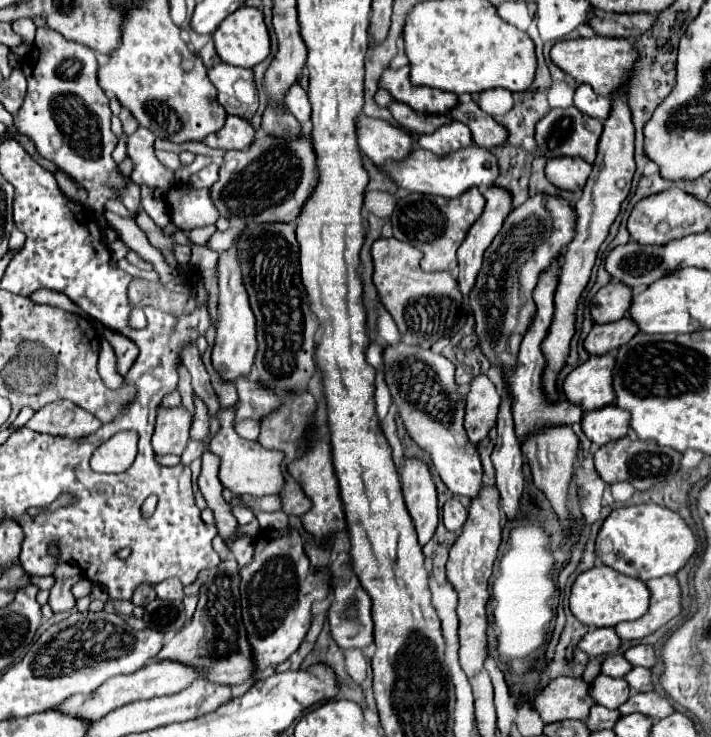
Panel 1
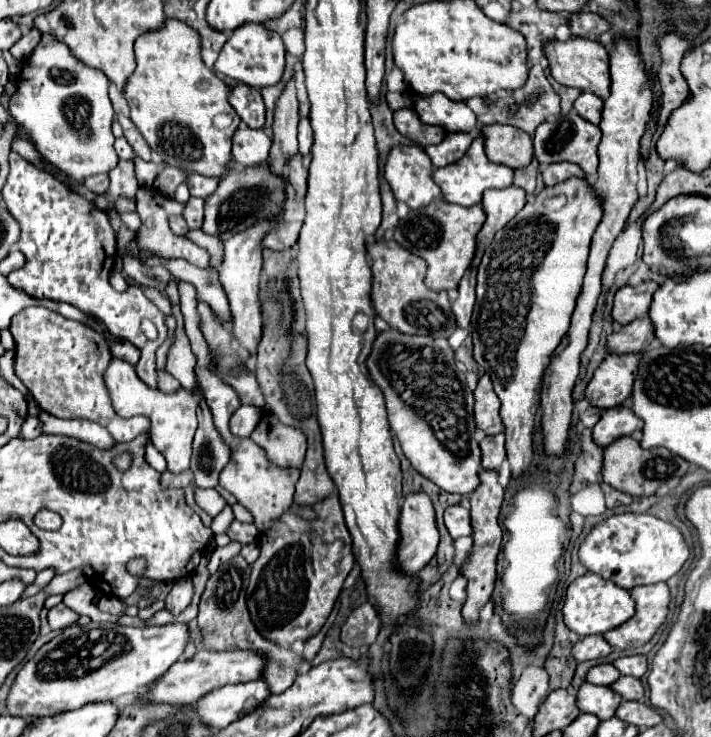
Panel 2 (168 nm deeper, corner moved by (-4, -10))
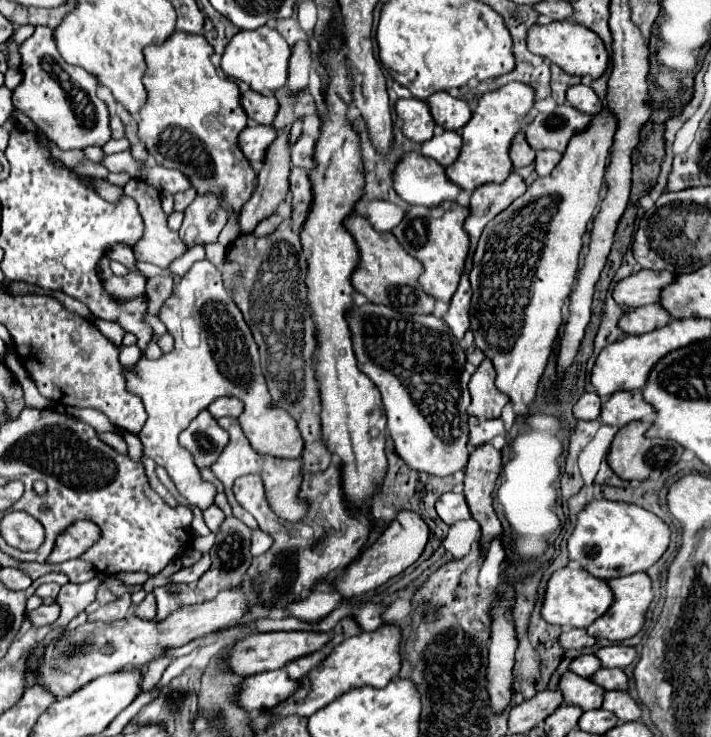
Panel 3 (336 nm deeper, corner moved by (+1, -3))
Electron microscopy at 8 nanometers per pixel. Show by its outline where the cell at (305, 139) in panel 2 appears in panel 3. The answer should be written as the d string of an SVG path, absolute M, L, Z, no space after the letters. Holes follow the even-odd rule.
M302 135L298 139L298 143L292 147L292 163L296 167L302 167L306 171L312 171L314 169L314 145L316 141L308 135Z

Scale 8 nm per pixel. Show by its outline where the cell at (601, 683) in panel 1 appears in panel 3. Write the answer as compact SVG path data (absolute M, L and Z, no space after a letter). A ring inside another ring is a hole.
M566 671L560 677L558 691L562 693L566 705L578 705L584 711L598 709L602 705L604 689L598 687L596 683L592 683L590 679L584 679L580 675L574 675L572 671Z

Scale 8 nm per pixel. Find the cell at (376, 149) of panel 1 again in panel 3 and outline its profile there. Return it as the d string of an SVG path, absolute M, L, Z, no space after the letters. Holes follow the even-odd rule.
M408 153L394 169L394 189L410 205L436 207L442 201L454 201L460 187L454 185L446 169L430 157Z

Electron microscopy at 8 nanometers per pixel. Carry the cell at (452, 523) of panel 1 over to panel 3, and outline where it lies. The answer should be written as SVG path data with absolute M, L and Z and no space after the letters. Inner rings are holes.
M446 493L438 499L436 503L436 513L440 515L440 519L448 525L454 525L458 521L470 519L470 509L466 505L464 495L456 495L456 493Z

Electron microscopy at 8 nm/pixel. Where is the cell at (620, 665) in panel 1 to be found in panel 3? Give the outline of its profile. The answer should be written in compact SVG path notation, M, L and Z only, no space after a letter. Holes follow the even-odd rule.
M584 653L584 655L578 655L578 657L568 665L568 669L570 669L572 673L578 673L580 677L590 677L594 671L600 669L600 663L598 663L598 659L596 659L592 653Z

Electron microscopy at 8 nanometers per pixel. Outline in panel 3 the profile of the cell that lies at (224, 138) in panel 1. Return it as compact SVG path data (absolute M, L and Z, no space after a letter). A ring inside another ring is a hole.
M272 125L246 127L240 135L240 149L250 161L264 161L270 143L276 139L276 129Z

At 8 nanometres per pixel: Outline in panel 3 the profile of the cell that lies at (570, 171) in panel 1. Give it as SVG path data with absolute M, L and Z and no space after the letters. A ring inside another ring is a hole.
M538 151L536 153L536 173L538 175L550 175L550 171L558 165L560 153L556 151Z

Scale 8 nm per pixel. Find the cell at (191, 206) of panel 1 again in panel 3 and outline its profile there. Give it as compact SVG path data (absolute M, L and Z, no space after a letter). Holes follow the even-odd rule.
M186 189L186 191L180 191L174 195L174 203L176 203L176 211L184 211L196 197L196 191L194 189Z

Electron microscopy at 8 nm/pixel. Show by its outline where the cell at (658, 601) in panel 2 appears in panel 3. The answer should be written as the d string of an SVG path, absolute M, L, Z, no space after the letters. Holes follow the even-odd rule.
M632 573L632 575L626 575L626 577L616 577L616 579L610 579L606 581L610 585L610 591L614 595L614 603L610 605L610 609L598 617L586 631L600 639L608 639L612 643L618 643L618 641L624 641L624 639L630 639L634 637L642 625L644 625L644 615L646 615L646 609L650 607L654 595L652 595L652 583L650 583L650 577L646 573Z

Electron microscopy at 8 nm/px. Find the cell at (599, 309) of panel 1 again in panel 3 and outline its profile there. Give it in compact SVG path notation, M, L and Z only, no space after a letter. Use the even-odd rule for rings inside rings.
M642 269L638 275L630 275L622 281L618 281L614 289L616 303L622 303L626 309L636 309L642 305L652 305L660 301L660 293L664 287L674 283L674 275L668 271L652 271Z

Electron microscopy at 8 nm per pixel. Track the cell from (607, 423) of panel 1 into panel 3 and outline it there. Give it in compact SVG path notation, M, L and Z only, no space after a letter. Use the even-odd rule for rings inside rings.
M618 391L610 395L610 399L602 405L600 421L612 427L624 427L630 421L654 421L656 411L654 407L644 401L642 391Z

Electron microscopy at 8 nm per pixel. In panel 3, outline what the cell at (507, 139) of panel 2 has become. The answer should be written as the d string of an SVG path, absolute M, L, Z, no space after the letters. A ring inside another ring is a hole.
M518 133L518 135L514 137L512 147L510 147L510 159L512 159L514 167L518 169L518 167L530 165L530 163L534 161L534 157L536 157L536 151L526 143L524 133Z

